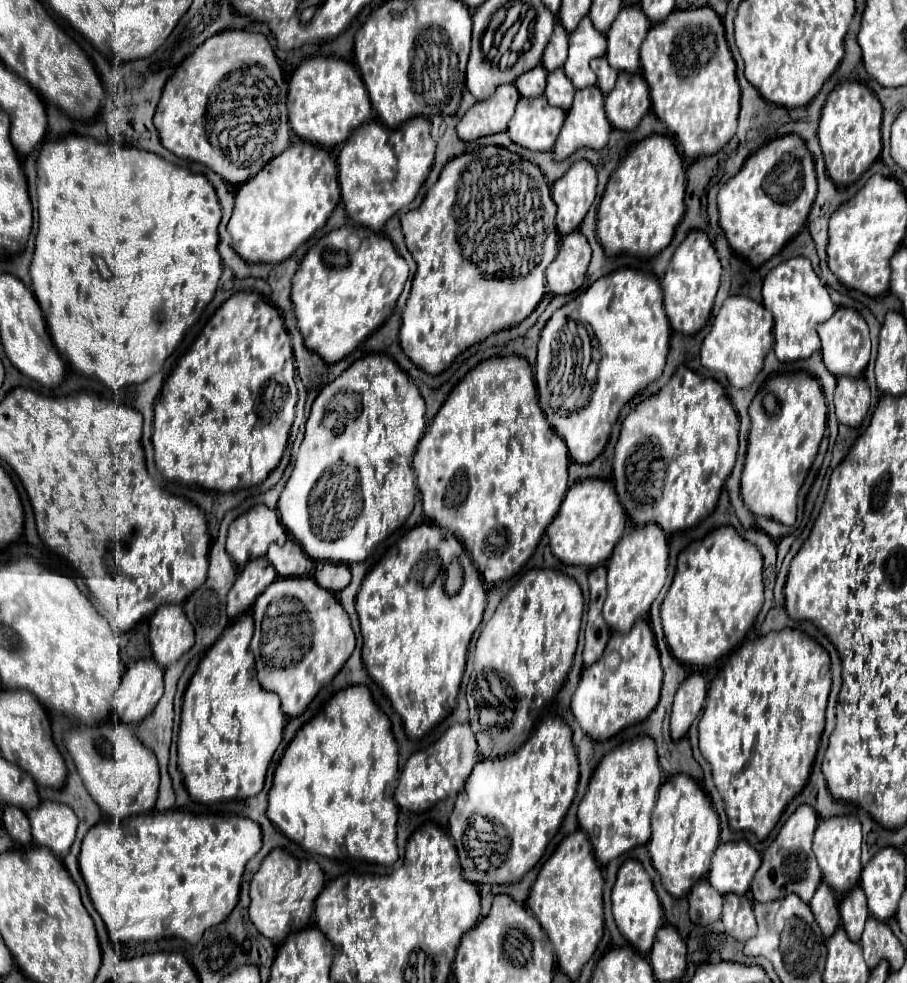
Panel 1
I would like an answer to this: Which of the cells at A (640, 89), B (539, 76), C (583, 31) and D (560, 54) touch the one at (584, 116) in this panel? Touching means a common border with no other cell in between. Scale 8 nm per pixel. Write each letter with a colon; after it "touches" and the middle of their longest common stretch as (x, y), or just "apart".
A: touches (606, 113)
B: apart
C: touches (587, 87)
D: apart

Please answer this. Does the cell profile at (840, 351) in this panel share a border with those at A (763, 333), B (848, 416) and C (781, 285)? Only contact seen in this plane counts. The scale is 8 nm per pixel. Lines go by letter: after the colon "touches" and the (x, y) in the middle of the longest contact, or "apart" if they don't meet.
A: apart
B: touches (849, 376)
C: touches (818, 330)

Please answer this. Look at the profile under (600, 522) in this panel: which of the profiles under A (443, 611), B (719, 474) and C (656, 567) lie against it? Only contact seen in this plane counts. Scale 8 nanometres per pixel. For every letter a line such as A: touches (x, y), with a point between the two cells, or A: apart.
A: apart
B: touches (619, 500)
C: touches (616, 544)

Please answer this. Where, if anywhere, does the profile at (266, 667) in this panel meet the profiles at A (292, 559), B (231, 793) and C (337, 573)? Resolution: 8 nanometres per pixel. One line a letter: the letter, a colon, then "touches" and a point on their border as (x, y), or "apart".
A: touches (294, 576)
B: touches (256, 670)
C: touches (321, 587)

